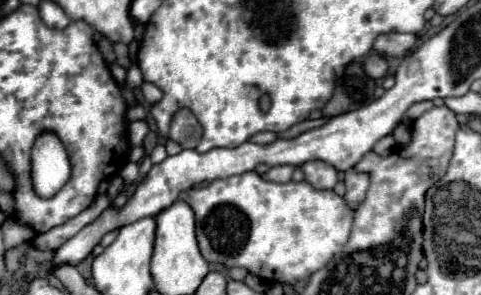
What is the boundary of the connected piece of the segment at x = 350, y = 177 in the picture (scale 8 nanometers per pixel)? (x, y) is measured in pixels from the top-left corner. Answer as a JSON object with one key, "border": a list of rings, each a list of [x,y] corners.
{"border":[[[349,169],[345,173],[345,187],[347,187],[347,193],[345,193],[345,201],[357,209],[357,205],[363,201],[367,189],[369,189],[369,175],[367,173],[359,173],[355,169]]]}

